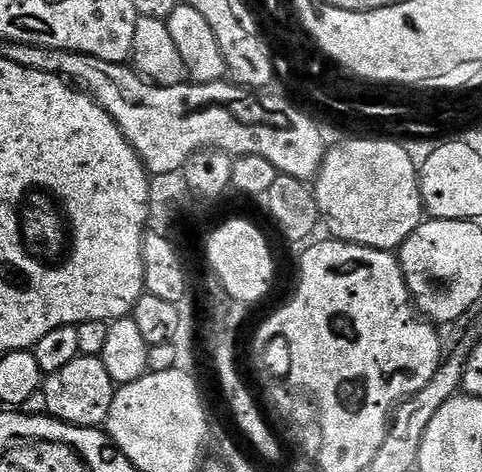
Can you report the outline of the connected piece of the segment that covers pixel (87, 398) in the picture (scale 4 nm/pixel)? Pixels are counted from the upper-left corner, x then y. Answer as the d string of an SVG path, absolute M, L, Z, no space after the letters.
M77 355L68 365L62 365L54 374L43 380L42 390L45 403L43 410L53 419L61 419L75 427L103 428L114 401L117 384L113 383L110 373L106 373L103 358L95 355Z

